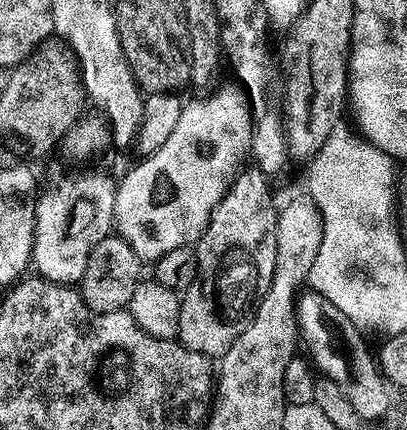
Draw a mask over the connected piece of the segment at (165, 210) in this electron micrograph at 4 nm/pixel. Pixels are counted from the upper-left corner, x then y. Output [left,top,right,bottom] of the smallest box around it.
[114,87,252,262]

